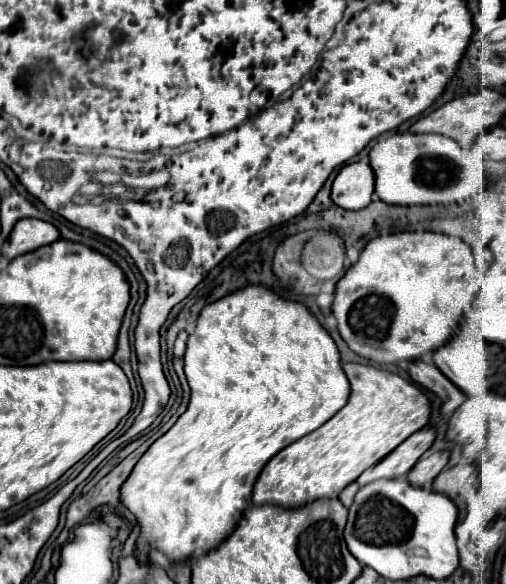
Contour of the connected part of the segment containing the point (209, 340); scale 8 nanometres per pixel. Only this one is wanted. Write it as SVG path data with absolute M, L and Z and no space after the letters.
M249 285L241 291L235 291L215 303L209 303L201 309L199 319L197 319L197 327L195 333L189 335L187 341L187 351L185 351L185 377L191 389L191 399L189 399L189 407L187 411L177 419L177 423L165 433L161 435L147 451L145 455L137 461L137 465L133 467L131 475L127 477L127 481L121 485L121 495L119 501L123 503L123 507L127 507L139 525L139 537L137 537L137 545L135 545L135 555L139 559L139 563L147 565L149 557L153 551L161 551L167 561L171 565L179 565L185 563L187 559L197 559L207 555L209 551L217 549L227 537L229 531L235 531L239 519L243 517L251 495L253 495L253 487L257 477L261 475L263 467L277 455L277 451L285 449L287 445L295 443L297 439L309 435L311 431L319 429L323 423L327 423L341 407L345 407L347 399L349 399L349 381L341 369L341 361L339 361L339 351L335 341L329 337L329 333L319 325L319 321L301 305L289 299L281 299L279 295L275 295L273 291L261 287L261 285Z

